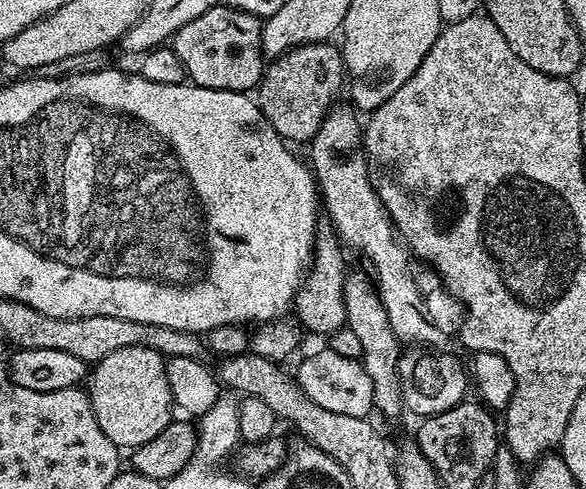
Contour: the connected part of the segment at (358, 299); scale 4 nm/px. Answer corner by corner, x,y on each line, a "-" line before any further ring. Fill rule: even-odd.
347,274
344,281
344,309
346,310
346,326
356,333
362,346
362,368
372,377
372,397
374,411
386,419
394,419
403,414
402,390
398,376
398,359
403,353
400,341
388,321
388,313
378,296
378,288
369,278
362,275

